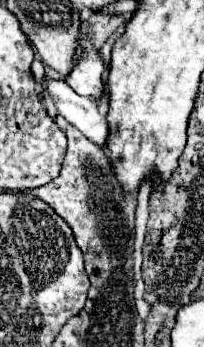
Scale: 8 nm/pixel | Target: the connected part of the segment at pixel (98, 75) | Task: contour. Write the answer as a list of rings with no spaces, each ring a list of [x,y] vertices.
[[[86,26],[86,34],[88,38],[84,40],[82,48],[84,48],[84,58],[80,58],[72,72],[70,72],[70,78],[66,80],[68,86],[78,92],[80,96],[84,98],[90,98],[92,102],[98,102],[100,96],[104,94],[104,86],[102,86],[102,72],[106,70],[104,68],[104,60],[102,60],[102,54],[100,50],[94,50],[94,44],[90,42],[90,36],[92,36],[92,30],[90,26]]]

